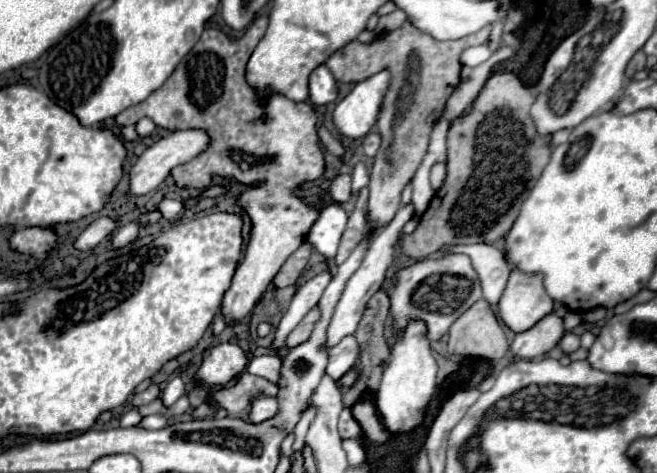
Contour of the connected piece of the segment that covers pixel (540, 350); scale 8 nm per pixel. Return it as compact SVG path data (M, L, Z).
M549 313L531 329L517 333L517 337L511 343L511 351L521 359L543 357L561 341L563 333L565 333L563 319L557 317L555 313Z

